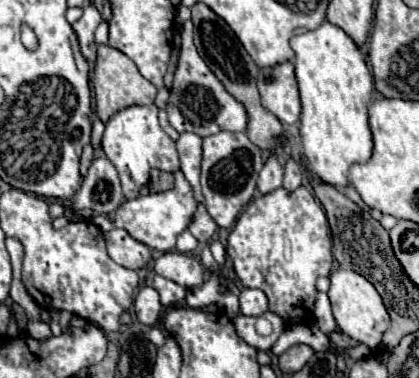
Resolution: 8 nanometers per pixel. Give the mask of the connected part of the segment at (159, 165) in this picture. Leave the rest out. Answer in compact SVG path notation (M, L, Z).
M144 105L144 107L126 107L110 117L106 123L106 131L102 135L102 151L108 157L108 161L116 167L118 177L122 181L122 191L126 199L136 199L140 195L142 185L148 183L150 171L176 171L178 165L178 153L174 141L162 131L158 123L158 107L156 105Z

